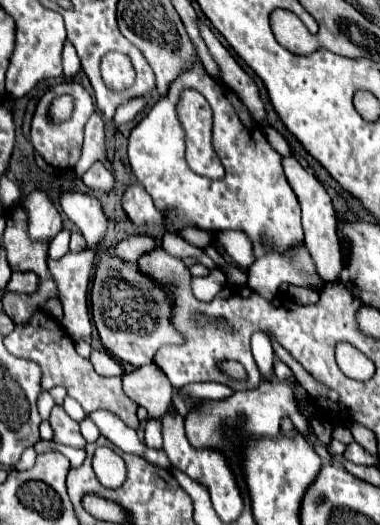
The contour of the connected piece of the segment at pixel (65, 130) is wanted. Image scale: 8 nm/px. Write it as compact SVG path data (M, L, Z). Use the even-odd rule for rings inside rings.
M69 81L69 83L59 83L55 87L51 87L39 101L37 101L37 107L35 107L35 113L33 113L33 121L31 121L31 145L35 147L35 151L49 163L53 165L55 169L75 169L79 157L81 157L81 145L83 145L83 127L85 127L85 121L89 119L89 115L95 111L95 105L93 105L93 97L91 93L81 85L81 83L75 83L75 81ZM63 93L69 93L77 99L77 107L71 115L69 121L61 123L61 125L53 125L47 121L47 107L49 107L49 101L53 101L53 97L59 97Z

